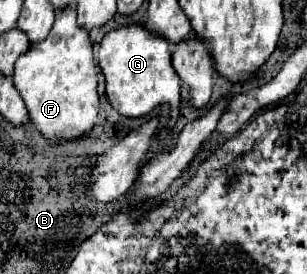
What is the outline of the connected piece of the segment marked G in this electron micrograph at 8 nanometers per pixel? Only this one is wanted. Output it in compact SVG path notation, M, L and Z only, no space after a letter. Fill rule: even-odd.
M140 25L118 27L100 43L100 69L106 79L106 97L110 105L124 117L142 117L158 107L168 107L168 129L180 115L180 79L172 71L170 49L164 39L154 39Z

